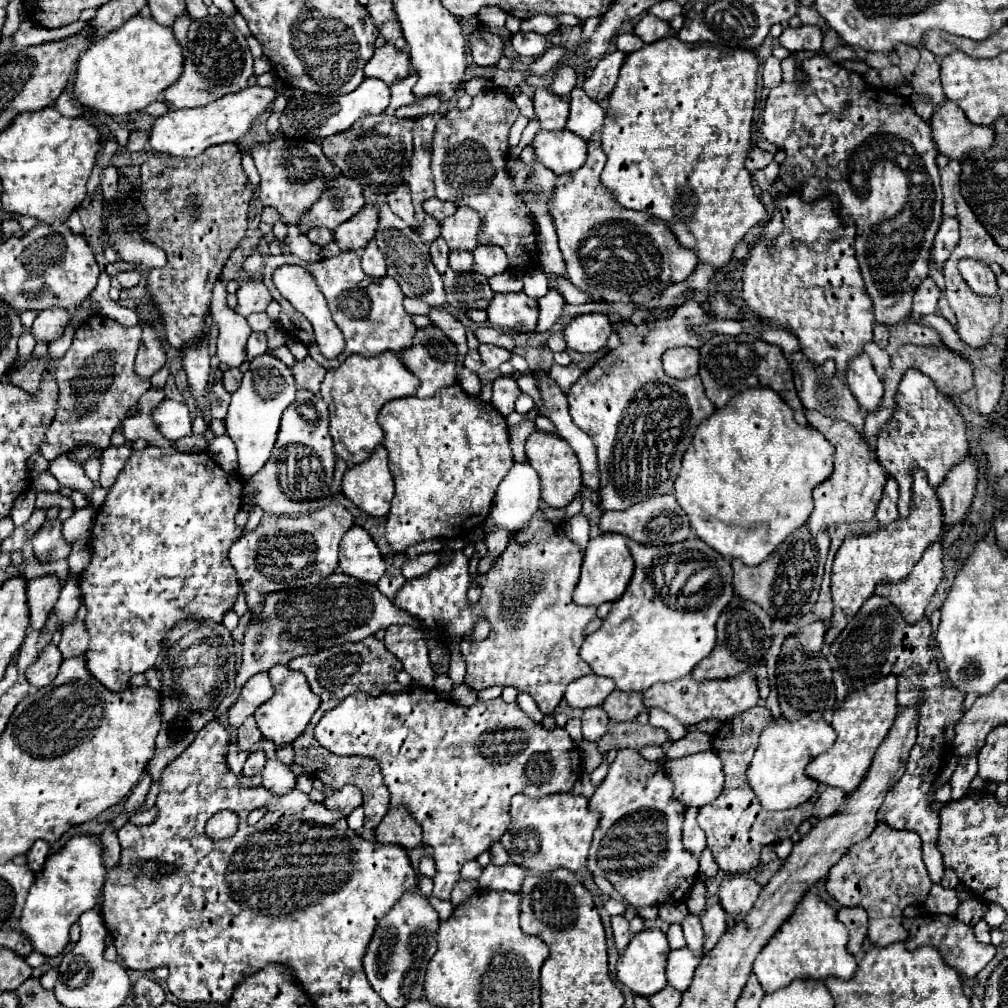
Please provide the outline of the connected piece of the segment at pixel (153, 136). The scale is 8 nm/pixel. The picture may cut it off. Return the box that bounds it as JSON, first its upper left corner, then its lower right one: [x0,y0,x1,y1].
[150,84,276,158]

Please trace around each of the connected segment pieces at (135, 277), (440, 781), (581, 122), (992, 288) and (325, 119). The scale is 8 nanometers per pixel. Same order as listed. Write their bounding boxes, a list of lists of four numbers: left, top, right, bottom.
[[116,270,142,288],[314,686,580,900],[566,88,604,140],[958,258,998,296],[280,78,390,140]]

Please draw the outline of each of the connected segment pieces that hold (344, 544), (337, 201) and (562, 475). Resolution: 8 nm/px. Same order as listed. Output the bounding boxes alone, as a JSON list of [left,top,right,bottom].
[[340,526,386,584],[298,176,364,234],[526,430,582,508]]

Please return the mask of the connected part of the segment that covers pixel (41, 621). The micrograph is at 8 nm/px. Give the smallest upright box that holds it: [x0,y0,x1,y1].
[28,574,64,630]

